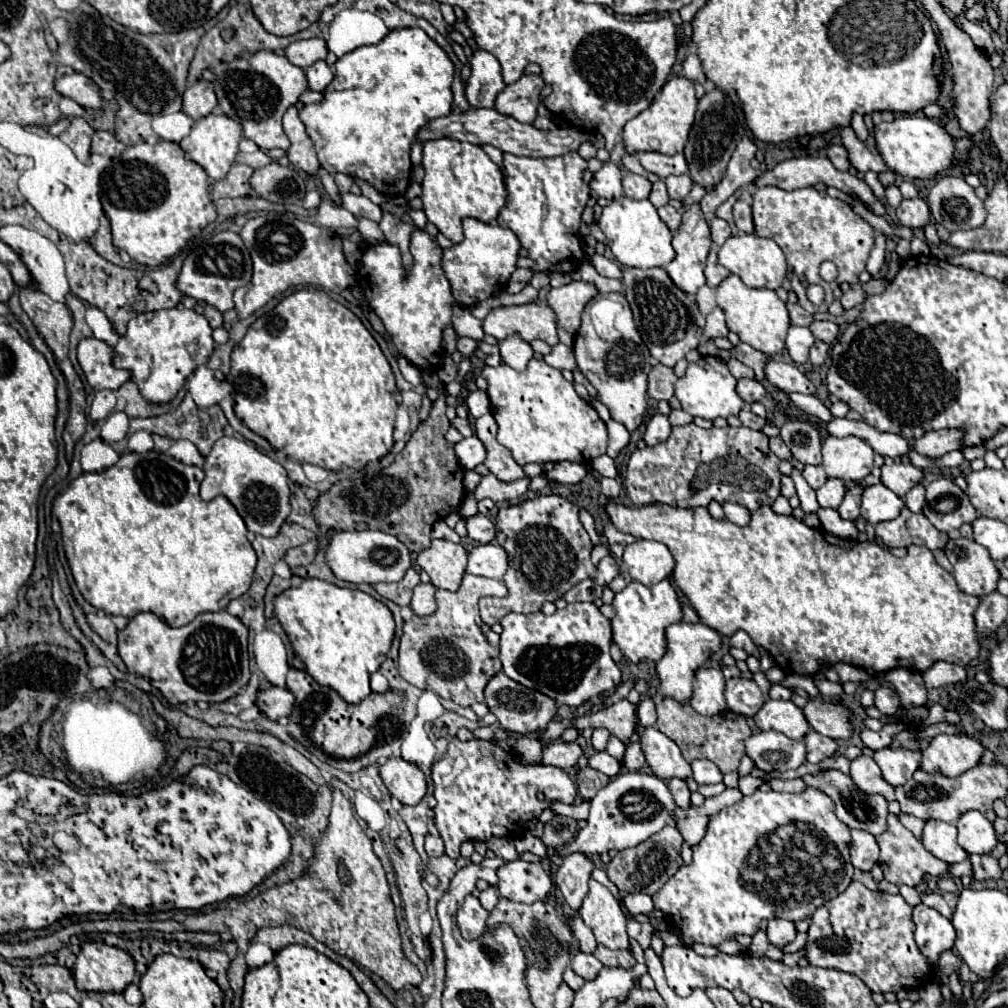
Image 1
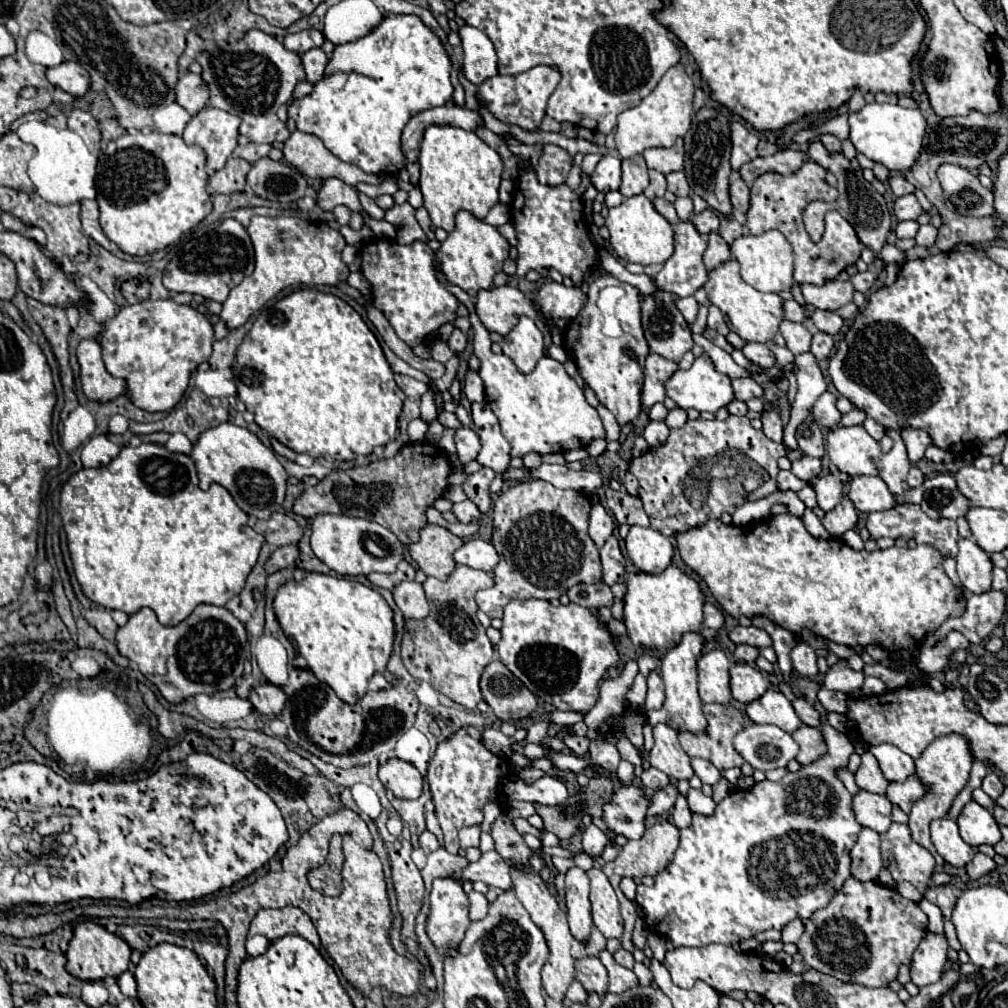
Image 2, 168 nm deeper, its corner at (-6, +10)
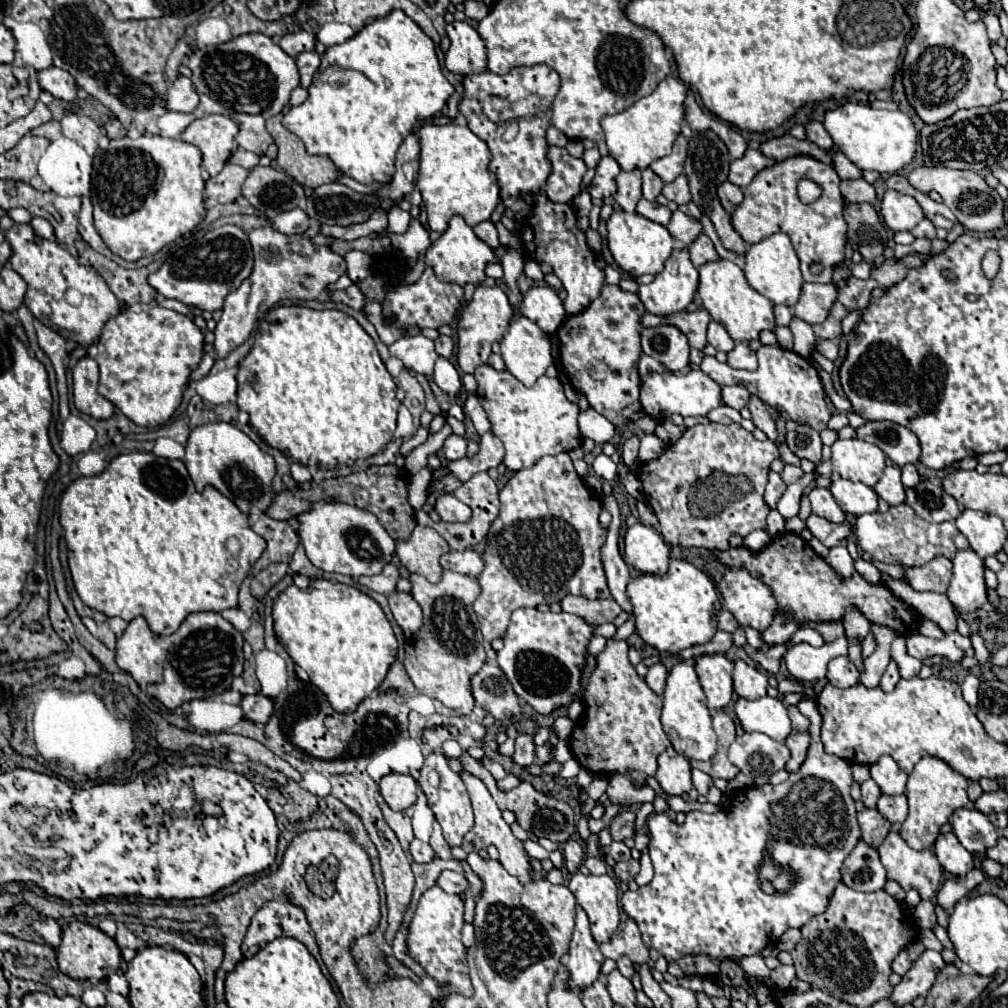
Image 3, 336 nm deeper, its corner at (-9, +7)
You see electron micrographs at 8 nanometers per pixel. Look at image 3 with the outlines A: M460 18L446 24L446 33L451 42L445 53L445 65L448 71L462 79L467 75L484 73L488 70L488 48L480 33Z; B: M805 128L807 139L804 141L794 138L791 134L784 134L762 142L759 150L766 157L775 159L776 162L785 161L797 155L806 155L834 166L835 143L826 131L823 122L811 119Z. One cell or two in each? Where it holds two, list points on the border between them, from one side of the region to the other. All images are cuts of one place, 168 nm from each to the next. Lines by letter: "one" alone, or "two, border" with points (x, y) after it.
A: one
B: two, border (807, 138), (822, 148), (832, 150)

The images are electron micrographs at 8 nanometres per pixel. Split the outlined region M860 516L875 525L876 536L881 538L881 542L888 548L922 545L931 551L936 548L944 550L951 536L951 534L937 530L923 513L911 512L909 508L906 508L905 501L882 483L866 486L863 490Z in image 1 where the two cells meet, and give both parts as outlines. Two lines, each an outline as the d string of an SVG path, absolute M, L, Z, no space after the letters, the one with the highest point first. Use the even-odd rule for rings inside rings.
M878 483L862 492L860 516L870 524L893 520L905 508L905 501L893 490Z
M906 507L897 518L879 522L874 529L876 536L888 548L922 545L931 551L936 548L944 550L951 536L937 530L923 513L916 514Z

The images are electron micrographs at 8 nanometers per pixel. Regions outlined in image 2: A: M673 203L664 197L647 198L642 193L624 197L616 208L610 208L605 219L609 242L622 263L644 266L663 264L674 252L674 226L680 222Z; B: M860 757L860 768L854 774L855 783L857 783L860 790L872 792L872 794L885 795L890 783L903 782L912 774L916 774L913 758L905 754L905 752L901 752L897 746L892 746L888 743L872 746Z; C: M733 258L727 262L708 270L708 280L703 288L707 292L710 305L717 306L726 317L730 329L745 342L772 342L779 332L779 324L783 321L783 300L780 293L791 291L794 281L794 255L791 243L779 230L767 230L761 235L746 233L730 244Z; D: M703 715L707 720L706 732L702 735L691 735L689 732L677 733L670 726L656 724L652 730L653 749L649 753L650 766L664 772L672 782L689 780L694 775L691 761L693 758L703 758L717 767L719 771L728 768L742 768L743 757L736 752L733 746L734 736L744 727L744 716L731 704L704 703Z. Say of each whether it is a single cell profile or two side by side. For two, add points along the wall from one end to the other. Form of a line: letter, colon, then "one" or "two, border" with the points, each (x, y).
A: two, border (651, 199), (652, 206), (673, 227)
B: two, border (868, 750), (878, 764), (881, 773), (890, 782)
C: two, border (733, 258), (739, 265), (740, 276), (747, 283), (760, 291), (771, 291), (779, 294)
D: two, border (678, 733), (677, 738), (680, 746), (692, 758)

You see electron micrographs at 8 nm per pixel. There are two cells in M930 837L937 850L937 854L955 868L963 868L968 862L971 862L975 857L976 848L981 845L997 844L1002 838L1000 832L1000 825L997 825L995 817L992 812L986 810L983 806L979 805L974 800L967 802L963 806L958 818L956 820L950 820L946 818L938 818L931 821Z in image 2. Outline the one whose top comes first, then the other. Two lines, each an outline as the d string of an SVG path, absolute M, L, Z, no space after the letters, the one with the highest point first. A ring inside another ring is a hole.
M974 800L963 806L956 821L961 838L975 850L985 844L994 846L1002 838L1000 825L992 812Z
M938 818L931 821L930 837L937 854L955 868L963 868L975 857L976 850L964 842L956 820Z

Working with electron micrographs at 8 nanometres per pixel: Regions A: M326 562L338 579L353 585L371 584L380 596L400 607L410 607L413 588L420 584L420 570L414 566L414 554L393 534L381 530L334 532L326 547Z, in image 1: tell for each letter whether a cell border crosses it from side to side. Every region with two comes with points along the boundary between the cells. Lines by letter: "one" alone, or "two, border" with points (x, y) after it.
A: two, border (413, 566), (396, 581), (377, 582), (373, 585)

